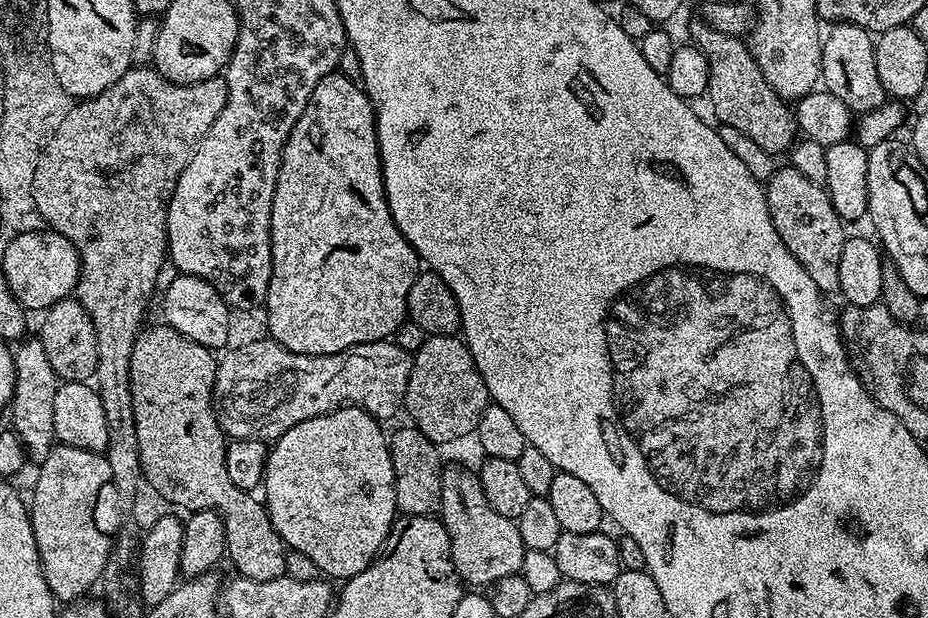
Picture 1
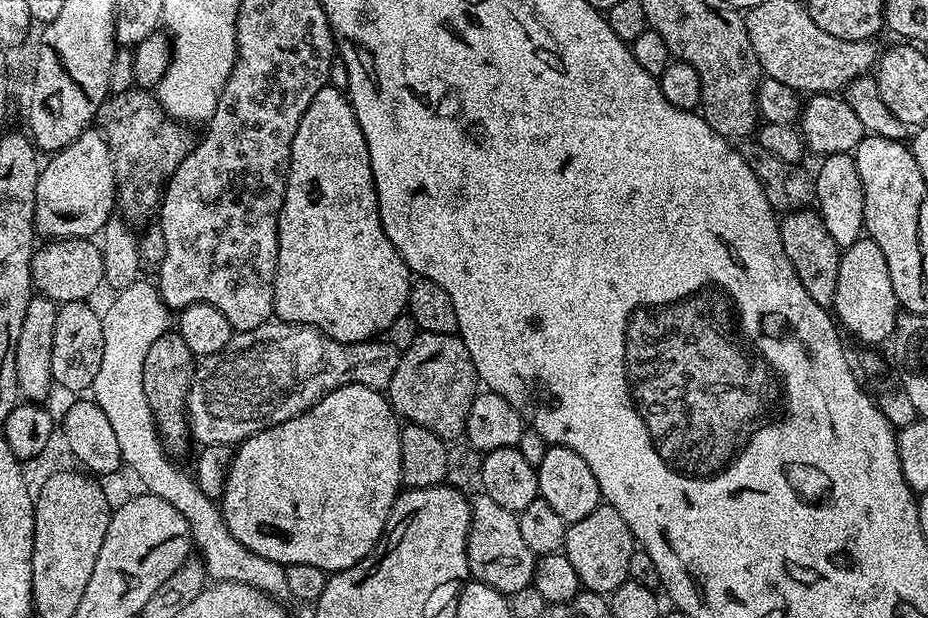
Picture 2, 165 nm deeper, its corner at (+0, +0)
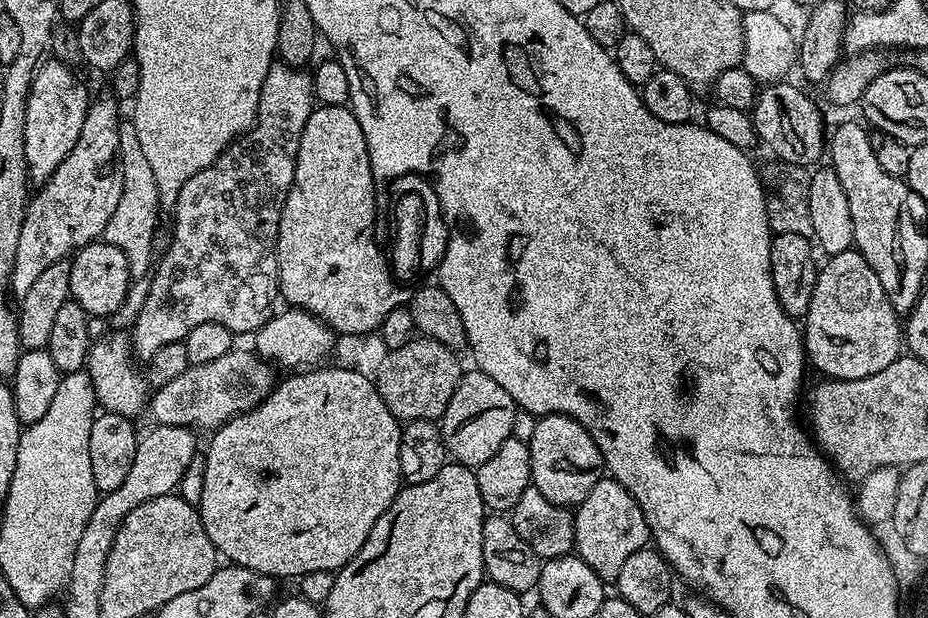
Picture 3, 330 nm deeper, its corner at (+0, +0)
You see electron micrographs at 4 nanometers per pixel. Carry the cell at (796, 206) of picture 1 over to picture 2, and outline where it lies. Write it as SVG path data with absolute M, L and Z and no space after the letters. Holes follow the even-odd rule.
M805 206L789 211L780 220L780 237L786 250L786 258L790 258L790 266L794 266L794 274L798 274L798 282L806 289L806 294L818 302L818 306L831 309L834 302L834 286L838 284L838 266L841 249L830 238L826 231L826 222L822 222L819 211Z

